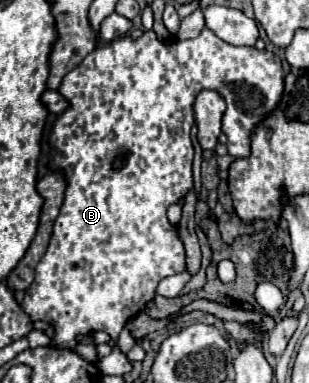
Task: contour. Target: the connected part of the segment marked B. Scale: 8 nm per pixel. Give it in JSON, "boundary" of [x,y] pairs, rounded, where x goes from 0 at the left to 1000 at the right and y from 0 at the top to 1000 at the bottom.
{"boundary":[[[660,73],[634,99],[595,104],[595,110],[576,110],[576,104],[518,110],[498,84],[466,84],[460,99],[447,99],[447,104],[427,104],[421,94],[395,94],[337,120],[317,120],[291,146],[272,151],[272,162],[252,178],[239,178],[227,193],[214,193],[188,240],[201,240],[201,251],[227,266],[227,282],[188,303],[168,355],[162,355],[168,402],[175,402],[168,433],[214,460],[214,480],[220,480],[214,517],[194,543],[194,564],[175,580],[162,642],[155,642],[142,674],[123,684],[117,726],[110,726],[104,747],[84,757],[84,773],[71,783],[71,804],[78,804],[78,815],[91,815],[91,825],[104,836],[142,836],[142,841],[168,841],[181,851],[181,872],[168,883],[175,903],[239,909],[246,872],[278,872],[278,867],[311,867],[311,862],[343,862],[362,883],[375,883],[388,872],[388,862],[401,856],[401,846],[414,841],[414,830],[427,830],[434,820],[466,809],[466,799],[505,773],[505,747],[524,726],[602,710],[595,637],[583,627],[576,595],[563,585],[550,585],[550,574],[537,569],[537,548],[544,548],[544,533],[576,527],[621,491],[621,407],[628,407],[628,397],[615,397],[615,313],[628,313],[628,261],[647,245],[647,230],[706,235],[712,251],[731,261],[738,282],[725,298],[725,350],[738,355],[738,376],[731,376],[738,402],[751,413],[796,413],[796,407],[809,407],[809,355],[816,355],[822,334],[835,334],[835,324],[848,313],[861,313],[861,303],[874,292],[887,292],[887,282],[900,277],[900,261],[913,261],[913,230],[919,230],[913,209],[919,209],[913,162],[887,136],[731,115],[673,73]]]}

